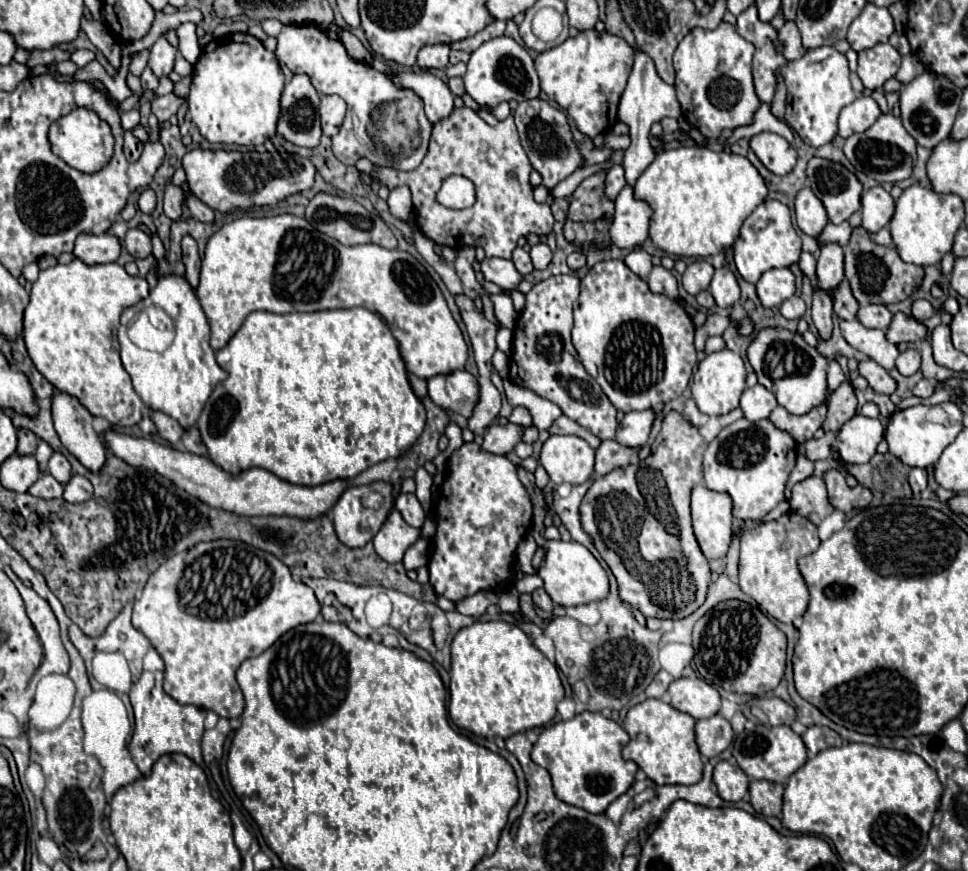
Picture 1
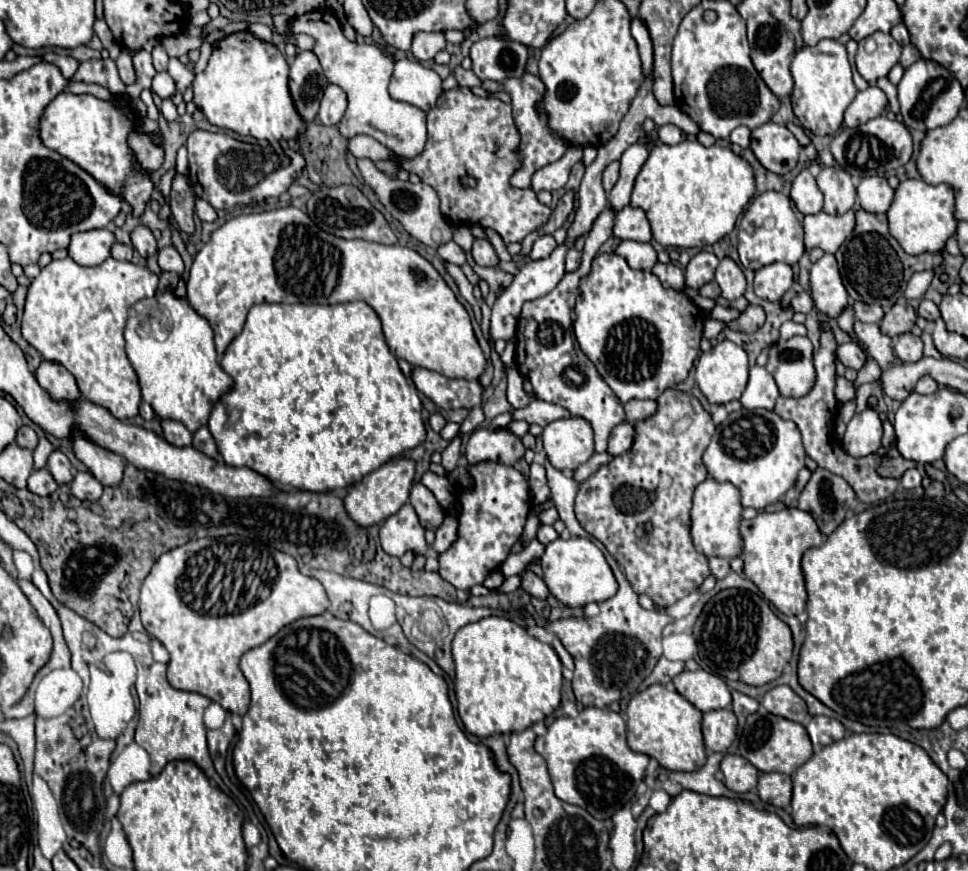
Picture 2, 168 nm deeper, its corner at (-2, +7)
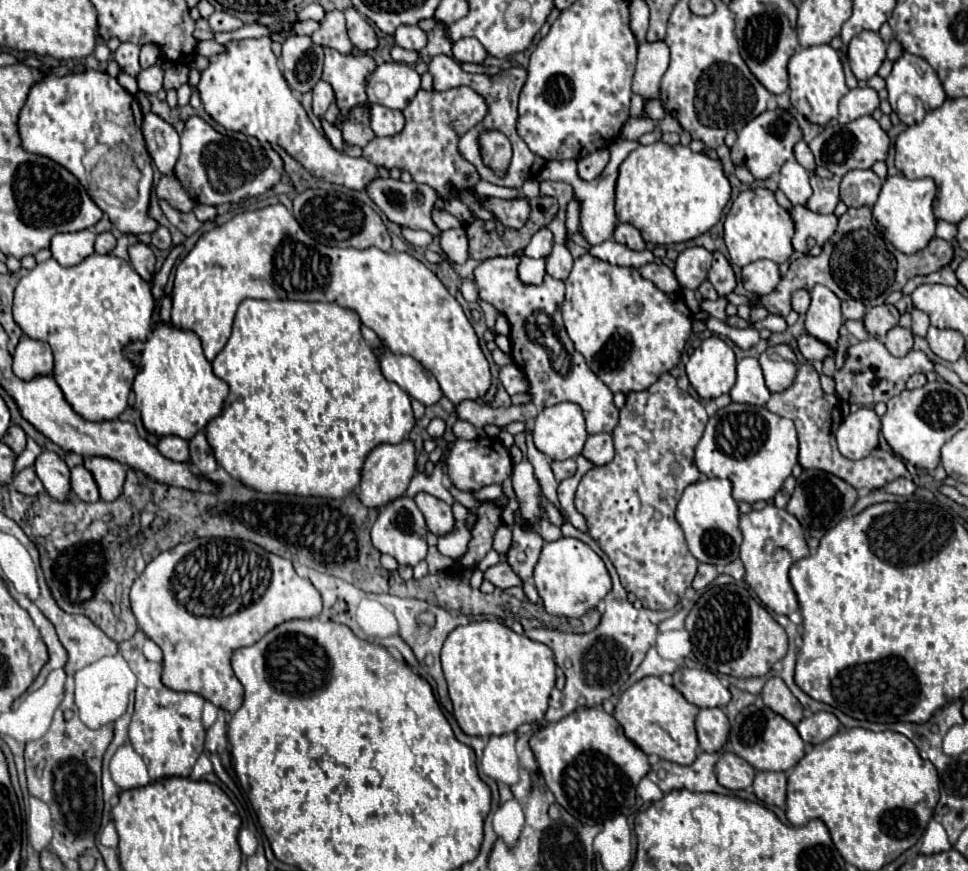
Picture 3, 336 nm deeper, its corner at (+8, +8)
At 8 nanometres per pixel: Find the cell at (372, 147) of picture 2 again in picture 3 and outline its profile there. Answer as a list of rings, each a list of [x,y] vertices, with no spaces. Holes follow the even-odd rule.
[[[362,105],[352,107],[348,111],[348,117],[344,121],[340,121],[340,131],[342,131],[342,137],[346,143],[364,147],[366,143],[370,143],[376,137],[368,125],[368,117],[370,117],[368,107],[362,107]]]

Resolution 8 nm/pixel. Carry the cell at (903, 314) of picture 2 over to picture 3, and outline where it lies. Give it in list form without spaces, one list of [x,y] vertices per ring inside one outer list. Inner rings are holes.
[[[878,305],[866,311],[866,319],[862,321],[866,321],[866,331],[870,335],[884,337],[892,327],[898,325],[898,319],[900,319],[900,313],[894,305]]]

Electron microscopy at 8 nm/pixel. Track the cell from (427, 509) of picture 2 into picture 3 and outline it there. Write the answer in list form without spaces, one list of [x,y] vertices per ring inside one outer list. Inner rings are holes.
[[[418,493],[414,497],[416,505],[420,507],[420,511],[424,513],[426,517],[426,523],[428,523],[428,529],[436,535],[436,537],[444,537],[448,535],[452,529],[454,529],[454,515],[452,515],[452,507],[446,505],[444,501],[428,495],[428,493]]]

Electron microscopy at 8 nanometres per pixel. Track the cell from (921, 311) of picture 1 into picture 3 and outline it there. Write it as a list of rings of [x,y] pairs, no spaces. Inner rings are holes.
[[[914,309],[914,311],[912,311],[912,333],[914,333],[914,335],[920,335],[920,337],[926,337],[928,327],[930,327],[928,315],[926,315],[924,311]]]

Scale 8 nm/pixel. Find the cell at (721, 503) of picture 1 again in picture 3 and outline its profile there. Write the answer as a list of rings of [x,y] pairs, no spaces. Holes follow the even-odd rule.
[[[700,479],[688,485],[676,507],[676,521],[684,531],[690,553],[700,563],[724,567],[738,559],[742,533],[738,527],[738,503],[732,497],[732,483],[728,479]]]

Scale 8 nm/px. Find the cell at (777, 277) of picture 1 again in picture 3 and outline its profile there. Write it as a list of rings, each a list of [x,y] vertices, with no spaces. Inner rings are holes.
[[[760,259],[754,263],[748,263],[742,267],[742,279],[744,279],[744,289],[762,297],[774,291],[774,287],[780,283],[780,273],[778,265],[768,259]]]

